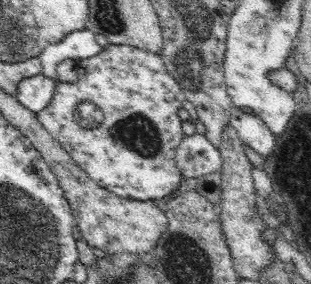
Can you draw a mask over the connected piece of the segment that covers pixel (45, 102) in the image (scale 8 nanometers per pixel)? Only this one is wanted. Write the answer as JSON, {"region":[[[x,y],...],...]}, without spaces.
{"region":[[[36,75],[24,78],[18,85],[17,98],[24,107],[38,113],[49,106],[50,99],[53,99],[57,76]]]}

